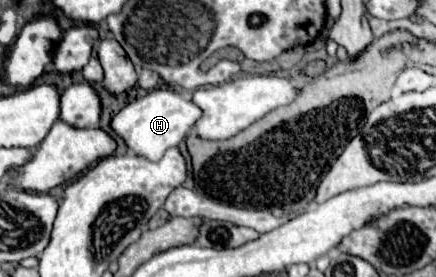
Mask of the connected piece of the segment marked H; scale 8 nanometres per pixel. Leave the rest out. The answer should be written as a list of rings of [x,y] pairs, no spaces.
[[[157,88],[133,100],[125,108],[121,108],[111,118],[109,124],[115,136],[123,138],[125,146],[131,152],[147,160],[159,160],[167,148],[173,148],[185,140],[185,136],[189,134],[193,124],[199,120],[199,116],[201,116],[201,110],[189,98],[181,98],[175,90],[169,90],[169,88]]]

